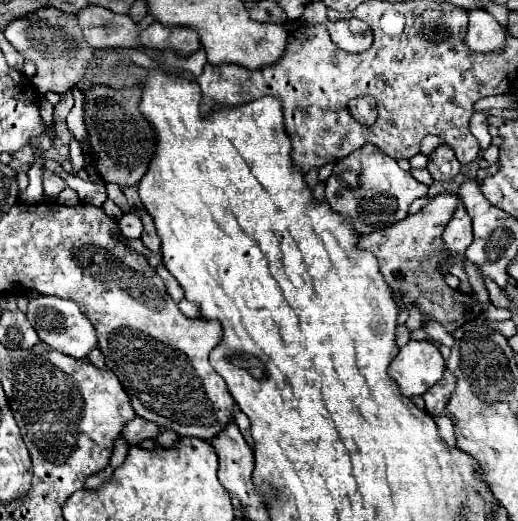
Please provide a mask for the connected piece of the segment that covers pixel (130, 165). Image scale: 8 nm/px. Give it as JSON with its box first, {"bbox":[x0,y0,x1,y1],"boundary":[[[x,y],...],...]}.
{"bbox":[84,87,156,187],"boundary":[[[92,87],[86,93],[84,121],[92,141],[92,157],[96,157],[96,169],[106,183],[120,187],[138,185],[156,151],[156,133],[144,115],[138,111],[142,99],[142,87]]]}

